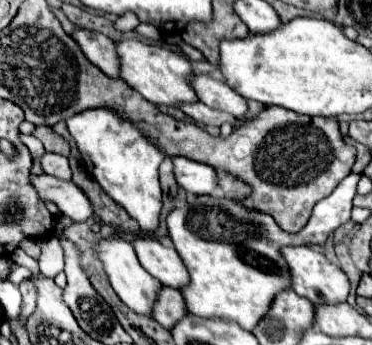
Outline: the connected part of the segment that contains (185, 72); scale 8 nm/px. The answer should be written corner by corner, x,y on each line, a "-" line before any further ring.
113,39
113,43
119,55
119,79
123,79
131,89
139,91
147,101
167,107
173,107
181,101
197,101
195,91
187,83
187,77
191,75
191,65
185,55
161,45
141,43
139,39

